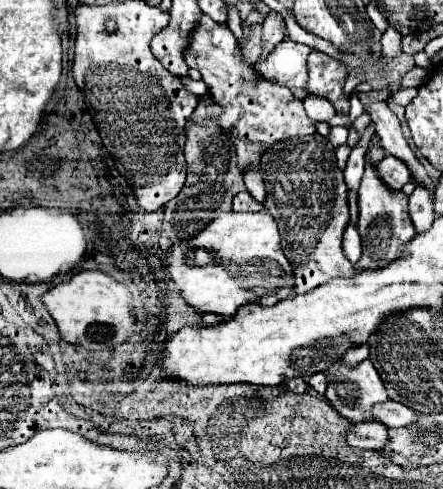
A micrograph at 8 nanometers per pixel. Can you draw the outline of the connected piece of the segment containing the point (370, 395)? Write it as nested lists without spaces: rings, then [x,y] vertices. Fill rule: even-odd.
[[[336,360],[334,364],[330,364],[330,368],[324,372],[328,378],[328,388],[326,388],[326,398],[330,400],[330,404],[338,410],[338,414],[342,414],[344,418],[348,418],[350,422],[364,422],[364,420],[374,420],[370,410],[376,402],[384,402],[390,400],[386,394],[386,388],[382,386],[382,380],[376,372],[376,368],[372,366],[370,360],[364,360],[362,364],[350,368],[346,364],[342,364],[342,360]]]

